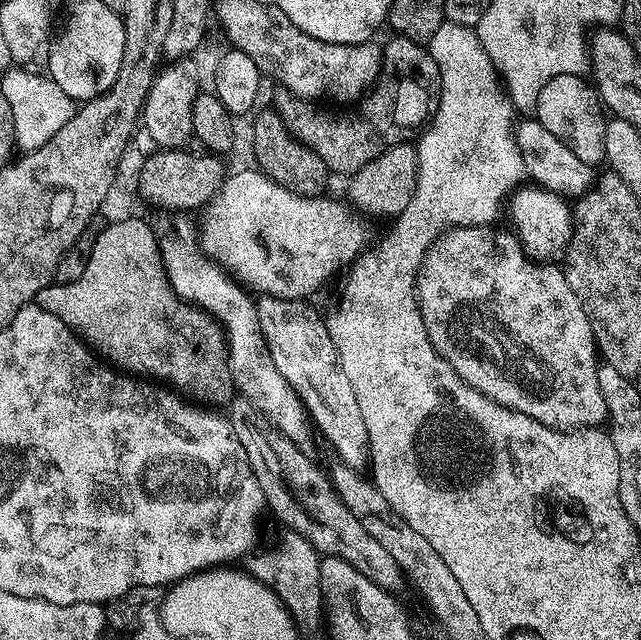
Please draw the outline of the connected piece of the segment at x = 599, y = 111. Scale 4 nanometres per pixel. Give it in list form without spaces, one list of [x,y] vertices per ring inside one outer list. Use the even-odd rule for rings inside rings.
[[[558,74],[558,78],[550,78],[550,82],[542,86],[542,94],[538,94],[534,118],[546,126],[546,130],[550,130],[558,142],[570,146],[571,152],[582,162],[593,166],[605,163],[606,109],[595,87],[584,76]]]

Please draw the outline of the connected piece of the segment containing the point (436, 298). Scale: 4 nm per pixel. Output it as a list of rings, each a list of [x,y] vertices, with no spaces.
[[[470,226],[469,228],[449,228],[434,241],[424,262],[420,267],[420,275],[416,278],[416,297],[420,301],[422,322],[426,322],[426,334],[430,334],[430,342],[434,350],[450,367],[456,371],[458,378],[466,382],[474,390],[478,390],[486,398],[498,402],[516,412],[526,414],[547,428],[557,428],[559,432],[575,432],[582,428],[598,428],[607,421],[606,398],[602,398],[602,386],[599,385],[598,353],[596,339],[590,326],[590,318],[586,314],[584,304],[578,302],[578,294],[570,290],[570,282],[563,271],[550,262],[529,260],[524,247],[511,231],[496,228],[497,226]]]

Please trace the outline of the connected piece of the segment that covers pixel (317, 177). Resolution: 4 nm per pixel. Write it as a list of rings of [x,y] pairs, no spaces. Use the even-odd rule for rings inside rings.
[[[275,110],[268,112],[257,111],[251,117],[252,120],[252,152],[256,155],[255,167],[264,175],[269,176],[278,186],[290,190],[299,196],[319,196],[325,191],[324,188],[330,179],[330,173],[326,162],[310,150],[310,146],[303,144],[282,122],[282,118]]]

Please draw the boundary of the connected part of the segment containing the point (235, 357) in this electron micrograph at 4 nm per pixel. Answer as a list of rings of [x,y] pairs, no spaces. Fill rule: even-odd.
[[[176,224],[165,236],[161,235],[159,241],[164,273],[168,275],[170,286],[182,300],[207,312],[223,329],[228,341],[228,365],[235,391],[243,399],[254,402],[271,427],[277,428],[295,444],[303,445],[306,428],[302,420],[306,413],[298,394],[290,382],[278,374],[278,366],[274,366],[274,358],[270,358],[266,338],[262,338],[262,326],[258,326],[256,300],[248,297],[242,290],[244,288],[208,255],[198,239],[197,229],[195,232],[188,224]]]

